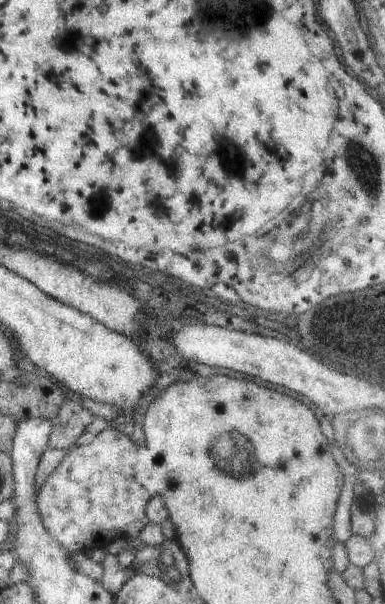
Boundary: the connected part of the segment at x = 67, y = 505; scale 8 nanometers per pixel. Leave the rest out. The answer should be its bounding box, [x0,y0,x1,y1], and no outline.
[38,427,151,553]

